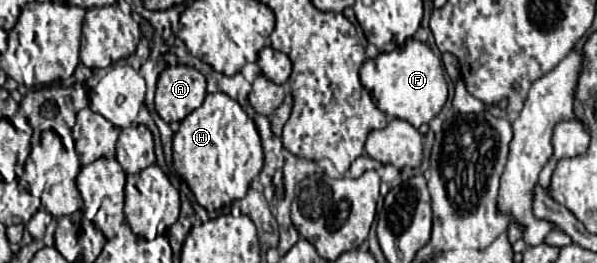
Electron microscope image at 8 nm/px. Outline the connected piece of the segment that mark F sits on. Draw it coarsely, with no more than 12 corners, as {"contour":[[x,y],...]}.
{"contour":[[428,44],[368,58],[360,82],[390,118],[420,128],[448,98]]}

